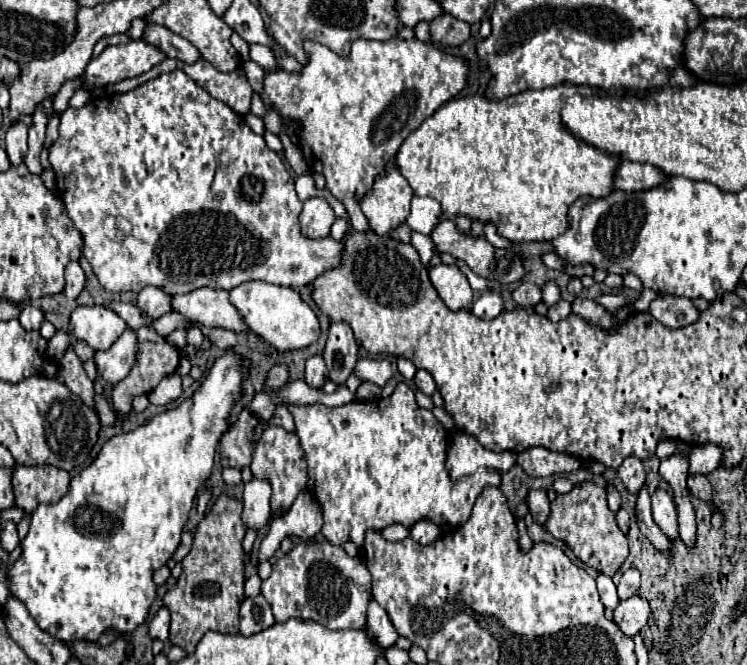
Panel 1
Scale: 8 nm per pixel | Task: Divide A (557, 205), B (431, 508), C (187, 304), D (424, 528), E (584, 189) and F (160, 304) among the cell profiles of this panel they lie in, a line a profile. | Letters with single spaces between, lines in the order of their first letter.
A E
B
C
D
F

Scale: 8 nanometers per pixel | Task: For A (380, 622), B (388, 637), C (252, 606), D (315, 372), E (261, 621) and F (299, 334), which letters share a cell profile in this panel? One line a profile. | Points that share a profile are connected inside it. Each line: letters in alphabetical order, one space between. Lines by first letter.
A B
C E
D
F

